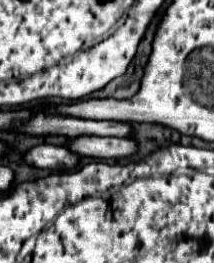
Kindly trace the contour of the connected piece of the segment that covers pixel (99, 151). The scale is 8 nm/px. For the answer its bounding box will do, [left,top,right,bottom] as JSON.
[68,136,138,158]

